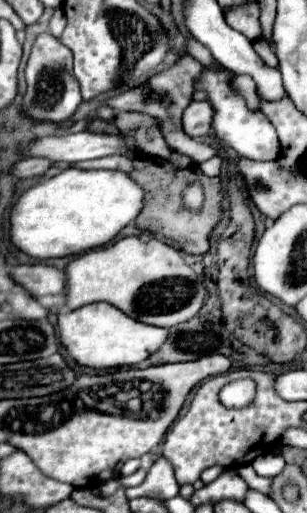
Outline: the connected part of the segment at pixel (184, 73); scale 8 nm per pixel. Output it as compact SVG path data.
M182 55L172 67L168 69L162 69L160 73L152 75L148 81L144 81L140 87L134 87L134 89L128 89L128 91L122 91L110 99L104 101L104 105L116 109L116 111L136 111L136 113L148 113L152 115L154 119L158 119L158 125L160 125L160 131L168 143L170 149L190 157L196 165L200 165L204 161L204 153L206 153L206 159L214 157L216 151L202 143L200 139L192 139L188 137L184 131L182 131L182 111L186 109L186 105L192 101L192 93L194 93L194 81L196 77L200 75L202 71L202 65L198 61L194 61L190 55Z

